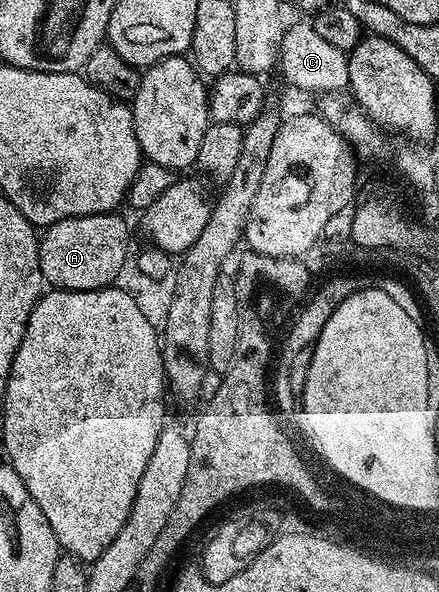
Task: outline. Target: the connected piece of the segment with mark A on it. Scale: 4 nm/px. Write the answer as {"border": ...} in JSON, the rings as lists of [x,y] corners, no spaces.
{"border":[[[112,211],[84,217],[70,217],[46,226],[39,237],[39,266],[43,272],[44,282],[55,289],[69,291],[93,291],[114,286],[117,271],[129,256],[127,248],[131,245],[127,225],[118,217],[119,215],[118,212]]]}

